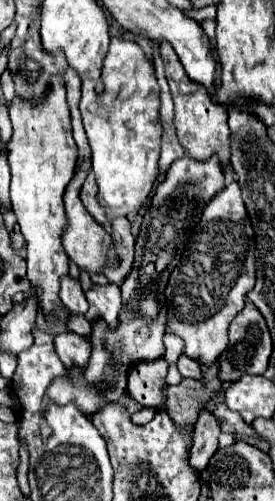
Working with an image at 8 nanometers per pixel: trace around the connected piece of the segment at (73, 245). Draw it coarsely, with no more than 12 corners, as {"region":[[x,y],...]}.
{"region":[[90,160],[76,166],[64,192],[64,250],[80,268],[114,264],[110,234],[84,208],[80,188]]}

